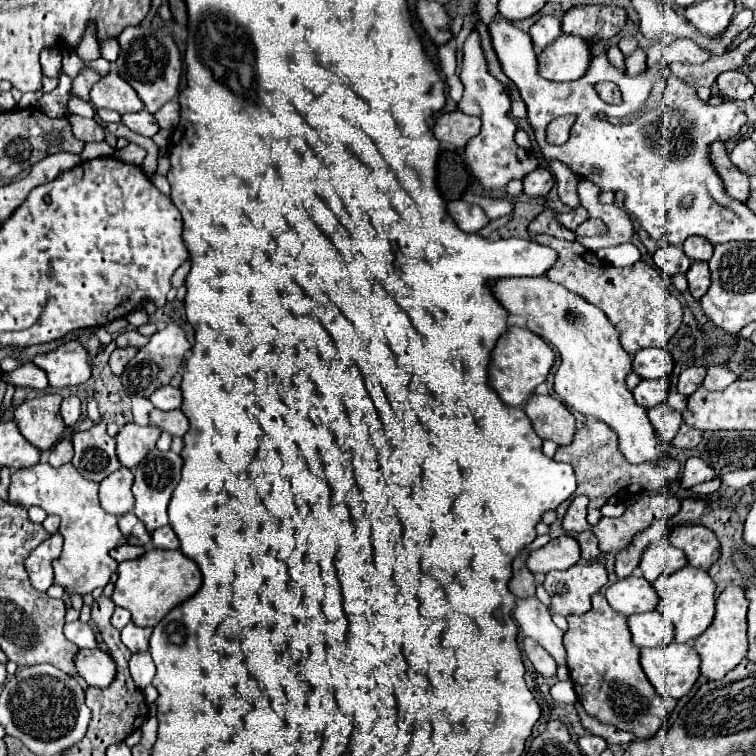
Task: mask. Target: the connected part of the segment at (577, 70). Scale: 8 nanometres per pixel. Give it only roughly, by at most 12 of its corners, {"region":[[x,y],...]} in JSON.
{"region":[[562,33],[538,55],[548,81],[576,81],[590,63],[584,39]]}

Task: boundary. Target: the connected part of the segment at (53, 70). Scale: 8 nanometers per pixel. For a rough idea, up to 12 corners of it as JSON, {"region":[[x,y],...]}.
{"region":[[44,49],[40,65],[44,77],[62,75],[62,55],[58,49]]}

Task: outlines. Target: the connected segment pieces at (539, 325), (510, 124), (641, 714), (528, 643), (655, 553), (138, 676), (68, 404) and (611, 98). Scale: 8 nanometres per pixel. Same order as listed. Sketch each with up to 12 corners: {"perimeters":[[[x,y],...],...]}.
{"perimeters":[[[548,277],[488,283],[554,343],[554,391],[608,423],[630,463],[664,455],[626,389],[632,357],[584,297]],[[476,33],[464,43],[458,109],[482,119],[464,149],[486,193],[540,163],[514,141],[510,97]],[[596,593],[568,615],[568,671],[586,713],[652,737],[676,701],[640,667],[626,615]],[[524,637],[524,651],[544,677],[556,673],[556,661],[534,639]],[[650,545],[640,571],[650,583],[686,567],[686,555],[672,545]],[[134,653],[130,673],[140,689],[156,673],[150,653]],[[68,397],[62,401],[60,415],[66,427],[80,419],[80,399]],[[612,82],[598,83],[599,97],[610,104],[621,103],[618,86]]]}

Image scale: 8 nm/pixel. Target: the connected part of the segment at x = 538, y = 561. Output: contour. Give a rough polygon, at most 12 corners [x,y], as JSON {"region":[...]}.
{"region":[[570,535],[552,539],[528,557],[532,573],[568,569],[580,559]]}

